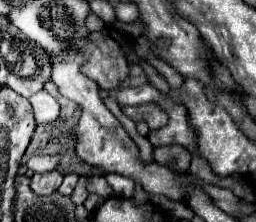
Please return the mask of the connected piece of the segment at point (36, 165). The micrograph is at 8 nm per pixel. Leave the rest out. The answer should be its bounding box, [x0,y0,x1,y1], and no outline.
[26,155,60,171]

